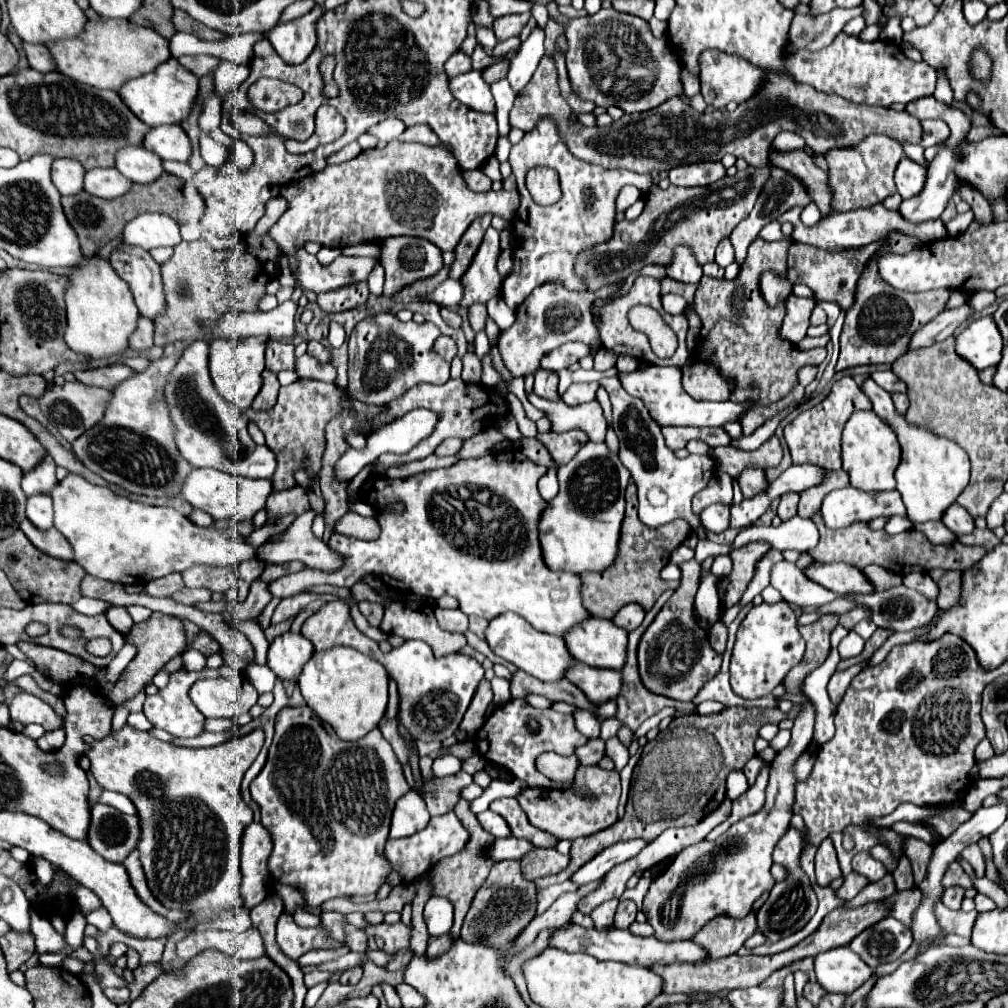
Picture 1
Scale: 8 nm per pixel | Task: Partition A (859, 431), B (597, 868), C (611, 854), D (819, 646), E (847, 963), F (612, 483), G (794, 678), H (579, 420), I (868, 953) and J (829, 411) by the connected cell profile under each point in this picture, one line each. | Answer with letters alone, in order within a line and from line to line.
A
B C
D G
E
F
H
I
J

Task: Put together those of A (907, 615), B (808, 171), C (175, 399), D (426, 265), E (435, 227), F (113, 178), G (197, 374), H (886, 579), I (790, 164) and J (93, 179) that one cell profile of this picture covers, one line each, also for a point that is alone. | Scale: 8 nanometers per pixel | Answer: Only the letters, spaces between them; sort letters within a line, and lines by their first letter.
A
B I
C G
D
E
F J
H

